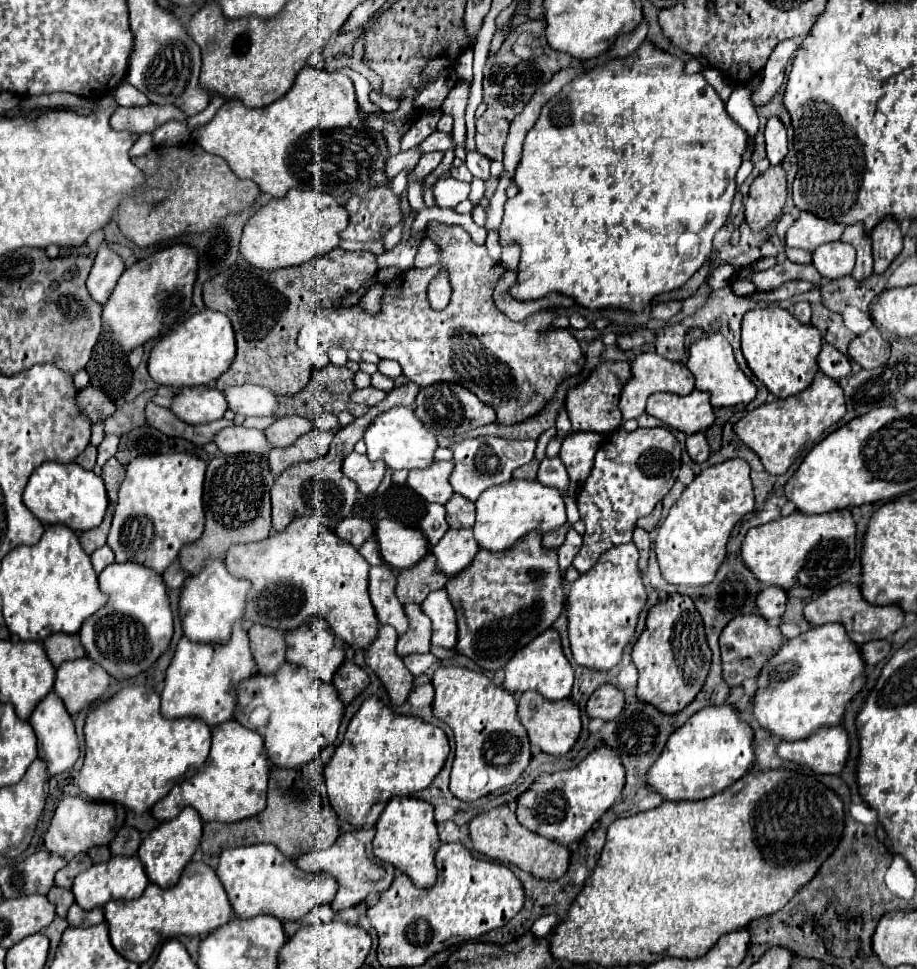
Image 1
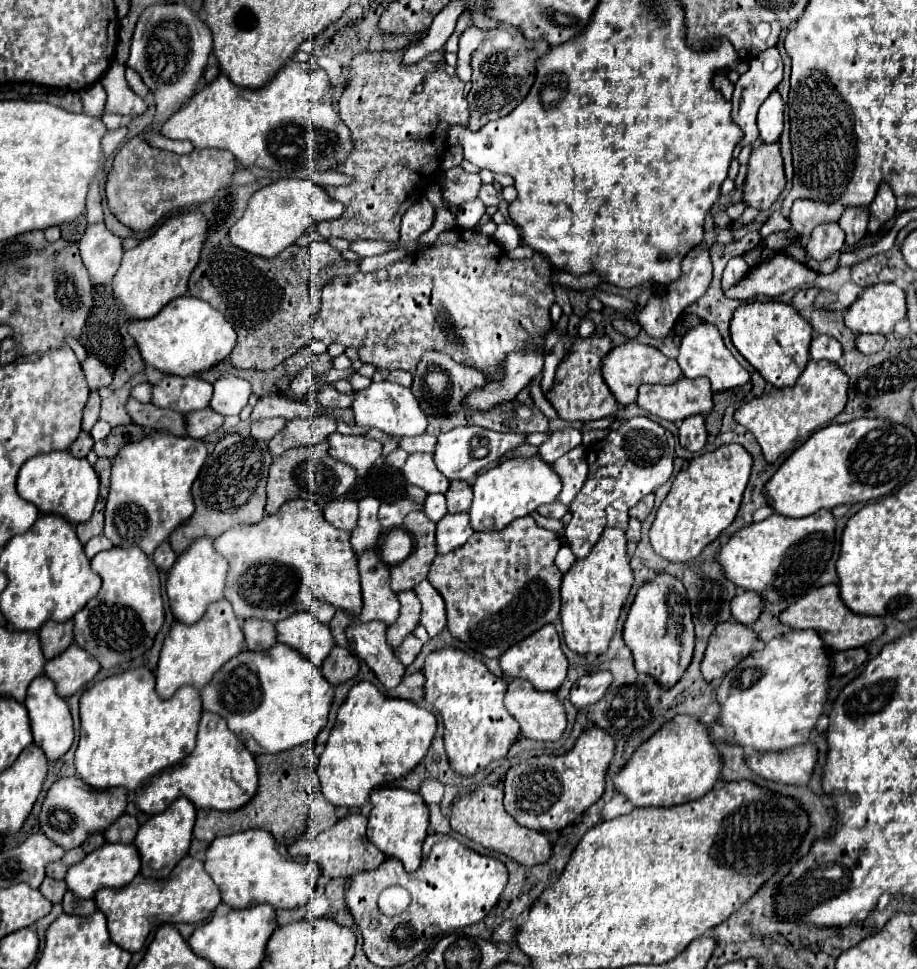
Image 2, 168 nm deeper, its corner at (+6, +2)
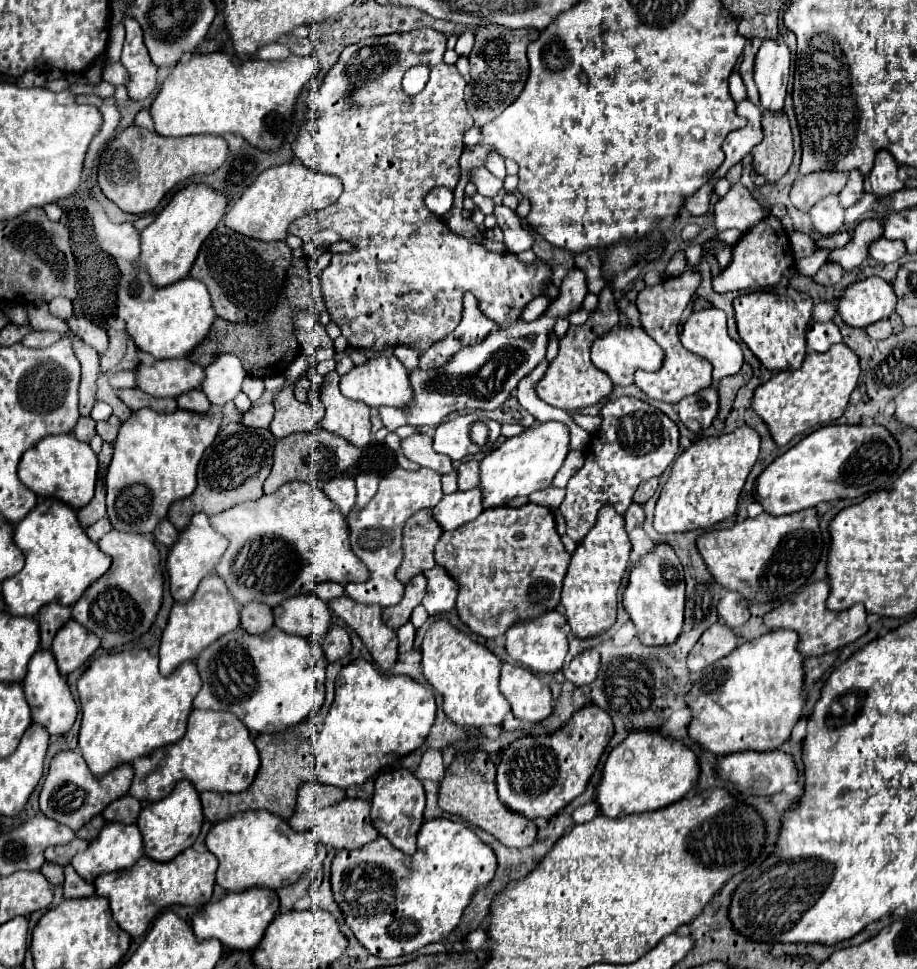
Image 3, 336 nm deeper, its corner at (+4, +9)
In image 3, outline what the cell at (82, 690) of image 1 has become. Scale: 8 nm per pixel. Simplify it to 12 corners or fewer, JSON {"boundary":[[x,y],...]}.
{"boundary":[[74,618],[52,644],[60,674],[80,668],[100,640]]}

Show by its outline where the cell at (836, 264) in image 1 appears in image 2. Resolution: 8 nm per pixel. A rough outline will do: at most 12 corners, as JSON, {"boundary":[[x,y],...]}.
{"boundary":[[818,225],[806,251],[814,261],[826,261],[846,245],[844,231]]}

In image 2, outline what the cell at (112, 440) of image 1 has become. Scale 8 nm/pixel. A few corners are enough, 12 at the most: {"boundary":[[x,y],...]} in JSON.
{"boundary":[[102,419],[92,427],[90,435],[94,441],[108,437],[110,427]]}

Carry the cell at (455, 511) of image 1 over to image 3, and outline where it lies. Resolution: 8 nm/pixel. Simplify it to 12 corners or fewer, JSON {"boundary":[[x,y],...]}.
{"boundary":[[480,462],[458,466],[458,488],[470,490],[480,484]]}

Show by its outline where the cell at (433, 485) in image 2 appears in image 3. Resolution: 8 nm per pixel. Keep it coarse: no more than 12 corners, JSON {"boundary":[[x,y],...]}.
{"boundary":[[422,432],[402,440],[402,452],[424,468],[448,474],[452,460],[434,452]]}

